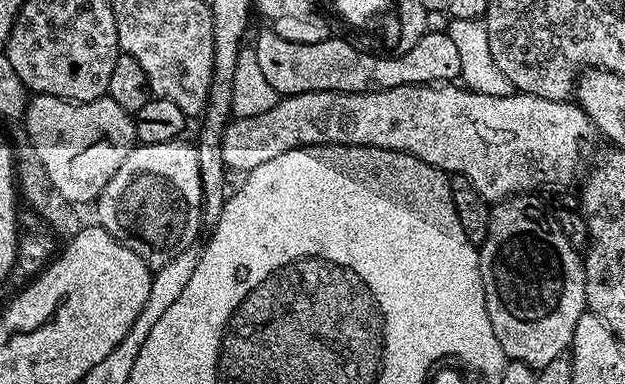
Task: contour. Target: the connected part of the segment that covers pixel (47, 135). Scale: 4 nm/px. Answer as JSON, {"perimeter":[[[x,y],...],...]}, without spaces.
{"perimeter":[[[33,94],[28,100],[28,108],[22,116],[23,130],[28,132],[28,143],[44,170],[44,177],[52,184],[66,201],[83,205],[91,204],[106,189],[110,177],[118,173],[122,161],[130,154],[136,142],[136,120],[118,101],[95,99],[89,103],[71,103],[68,99],[59,99],[49,95]]]}

